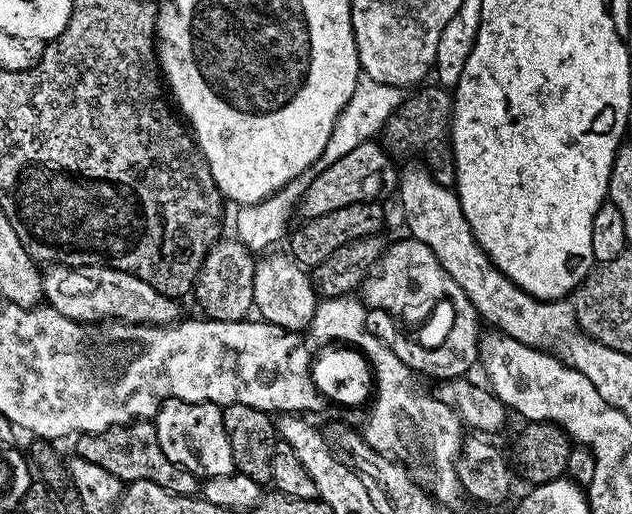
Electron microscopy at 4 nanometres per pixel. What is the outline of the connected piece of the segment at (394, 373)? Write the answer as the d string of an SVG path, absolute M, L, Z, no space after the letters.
M323 298L317 304L312 324L312 331L316 334L326 339L339 339L339 344L349 345L363 353L373 368L376 394L372 399L374 408L364 430L366 444L373 451L383 452L401 463L414 482L431 495L459 494L457 461L464 442L462 419L447 403L440 401L437 394L425 395L420 388L414 387L415 376L411 370L401 363L389 345L367 330L367 316L368 311L361 298Z

